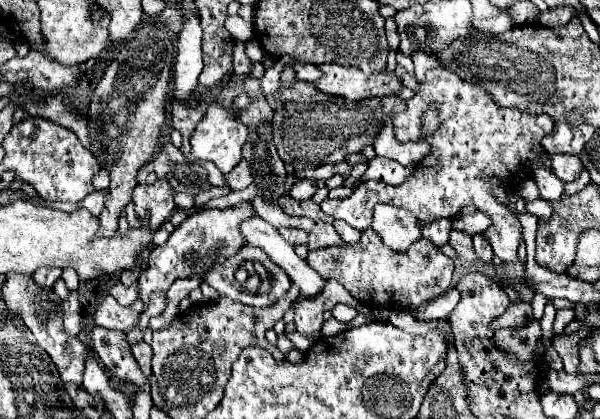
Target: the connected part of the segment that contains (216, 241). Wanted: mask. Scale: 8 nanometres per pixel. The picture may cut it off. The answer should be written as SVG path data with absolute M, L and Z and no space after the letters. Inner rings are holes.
M241 202L233 208L225 210L205 210L205 212L195 212L191 214L175 232L171 238L155 246L149 254L147 268L139 276L139 288L141 288L141 300L147 304L151 292L155 290L167 290L175 280L179 278L191 278L191 276L201 276L203 270L213 268L217 262L221 264L223 260L231 258L239 248L247 246L239 232L239 224L247 220L247 216L253 216L253 204L251 202Z

